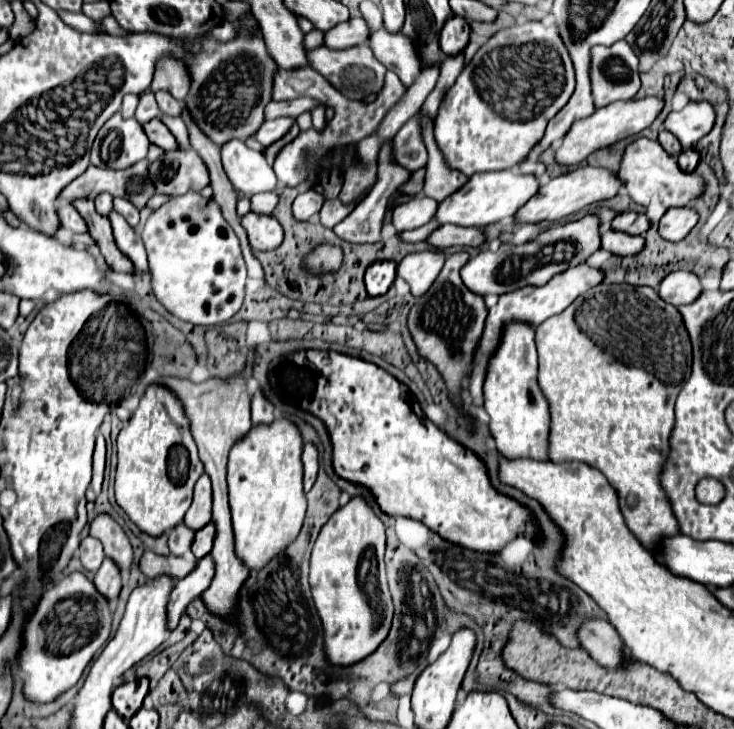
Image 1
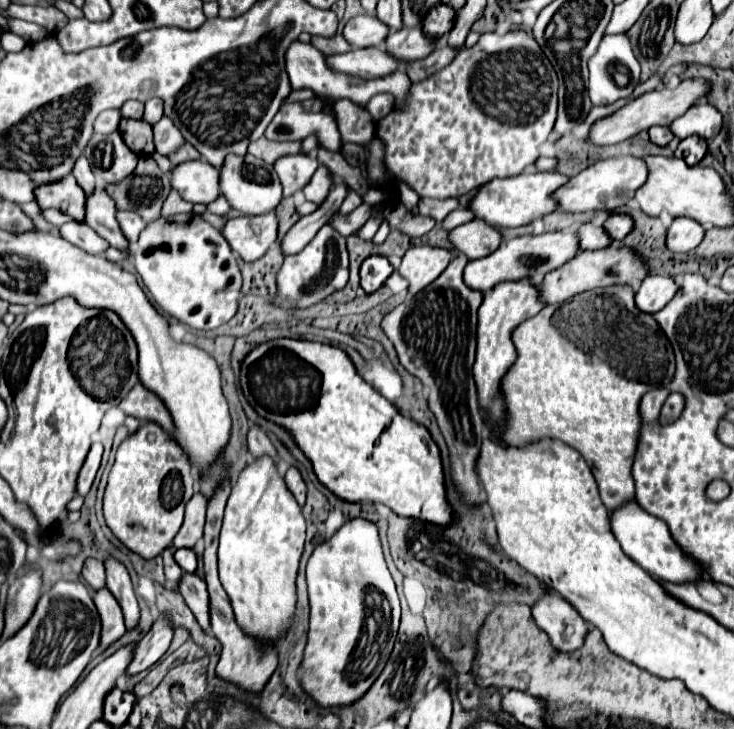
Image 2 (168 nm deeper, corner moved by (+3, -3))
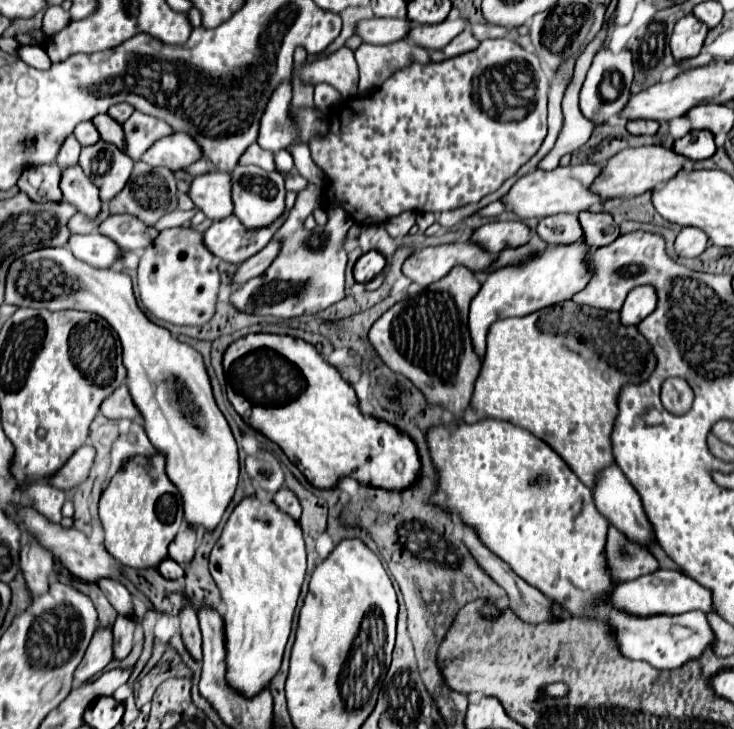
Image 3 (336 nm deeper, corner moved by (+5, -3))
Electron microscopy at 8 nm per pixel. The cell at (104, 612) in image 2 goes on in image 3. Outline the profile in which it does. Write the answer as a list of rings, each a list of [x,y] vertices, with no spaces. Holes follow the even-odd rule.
[[[99,628],[95,632],[81,664],[77,666],[77,670],[73,674],[75,682],[87,684],[89,680],[93,680],[111,662],[111,654],[113,654],[113,632],[111,632],[111,628]]]

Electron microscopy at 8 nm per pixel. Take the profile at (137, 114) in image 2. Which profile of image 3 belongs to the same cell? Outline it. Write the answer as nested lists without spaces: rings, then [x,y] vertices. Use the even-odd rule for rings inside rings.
[[[121,102],[121,104],[115,104],[115,106],[111,106],[109,110],[107,110],[107,114],[113,118],[113,120],[117,120],[119,124],[123,124],[131,114],[133,114],[133,106],[129,106],[129,104],[125,104],[125,102]]]

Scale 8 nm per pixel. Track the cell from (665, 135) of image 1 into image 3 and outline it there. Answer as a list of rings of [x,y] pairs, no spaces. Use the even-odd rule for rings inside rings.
[[[629,120],[627,122],[627,130],[635,136],[641,136],[641,134],[655,134],[659,128],[659,124],[655,120]]]

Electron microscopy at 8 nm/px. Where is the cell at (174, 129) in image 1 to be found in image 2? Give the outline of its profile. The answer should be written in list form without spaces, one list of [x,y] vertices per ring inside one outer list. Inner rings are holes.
[[[183,142],[175,152],[169,154],[169,160],[171,160],[173,166],[181,164],[185,160],[195,160],[195,158],[199,158],[199,152],[195,152],[195,148],[189,142]]]

